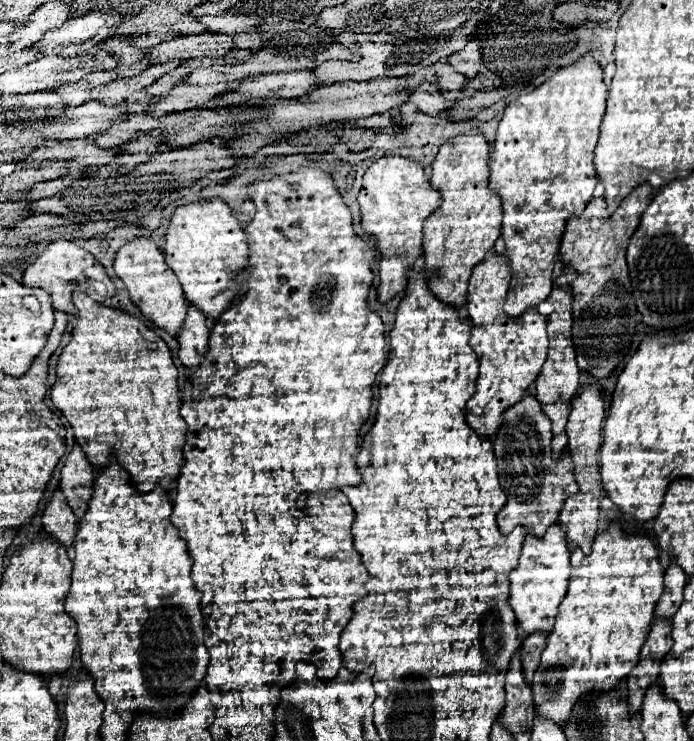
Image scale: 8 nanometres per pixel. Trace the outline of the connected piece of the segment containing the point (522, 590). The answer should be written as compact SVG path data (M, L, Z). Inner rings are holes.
M555 524L555 528L549 528L543 540L535 540L535 536L525 536L519 564L509 574L509 582L511 582L509 604L515 610L519 628L525 634L533 634L533 632L549 634L553 630L557 608L563 602L567 592L569 574L571 574L569 544L565 538L565 528L561 524Z

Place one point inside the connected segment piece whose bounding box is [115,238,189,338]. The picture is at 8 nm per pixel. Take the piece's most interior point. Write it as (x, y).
(154, 289)

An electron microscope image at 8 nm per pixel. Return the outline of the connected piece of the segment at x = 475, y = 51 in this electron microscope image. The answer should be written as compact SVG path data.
M470 40L463 52L457 52L449 58L449 63L457 72L473 78L483 72L482 47L475 40Z

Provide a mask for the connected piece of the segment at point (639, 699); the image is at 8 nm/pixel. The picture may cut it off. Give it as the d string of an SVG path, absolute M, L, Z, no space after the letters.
M629 678L627 686L629 686L629 698L627 698L627 702L629 702L629 712L631 712L631 716L633 716L635 712L641 710L641 704L643 704L643 690L639 688L639 684L637 684L635 678Z

